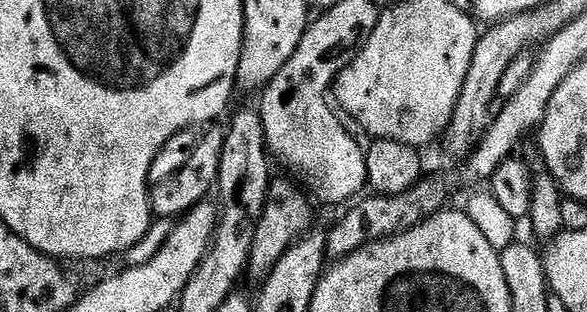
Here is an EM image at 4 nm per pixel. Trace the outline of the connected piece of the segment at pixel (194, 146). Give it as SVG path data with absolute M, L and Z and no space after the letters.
M183 132L170 139L165 148L158 154L158 158L150 169L150 205L155 215L163 214L170 218L173 214L185 215L203 201L202 197L218 182L219 174L219 147L213 146L206 138L193 138L193 133Z

